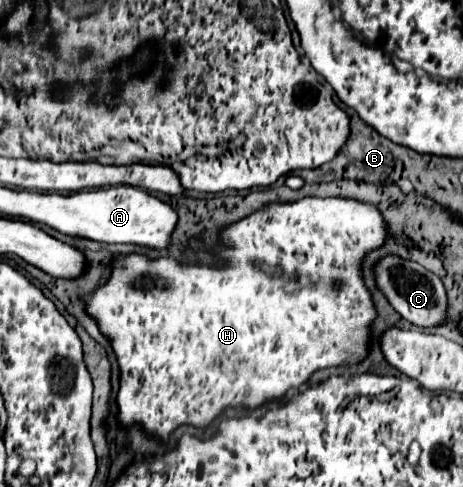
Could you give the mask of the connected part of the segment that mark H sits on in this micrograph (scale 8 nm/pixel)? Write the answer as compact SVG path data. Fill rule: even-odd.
M303 198L291 204L269 204L261 212L255 212L247 218L243 218L237 224L227 226L221 230L221 244L217 250L223 258L227 258L227 268L213 270L205 266L181 266L171 258L159 258L155 262L149 262L145 256L131 254L127 258L119 256L113 264L113 276L107 282L107 286L101 286L95 290L93 296L87 298L87 312L99 322L101 332L111 338L111 346L117 354L119 366L121 366L121 388L117 394L117 406L119 406L119 420L121 424L143 424L147 432L153 432L161 436L163 440L169 438L169 434L181 426L181 424L193 424L193 426L207 426L225 406L237 406L237 404L261 404L263 400L277 398L285 394L289 388L299 388L307 378L321 368L329 366L349 366L357 360L363 360L367 356L367 344L369 344L369 324L375 318L375 308L371 302L371 294L367 292L363 280L361 280L361 258L371 250L379 248L385 242L387 228L379 214L379 210L371 204L363 204L349 198Z

